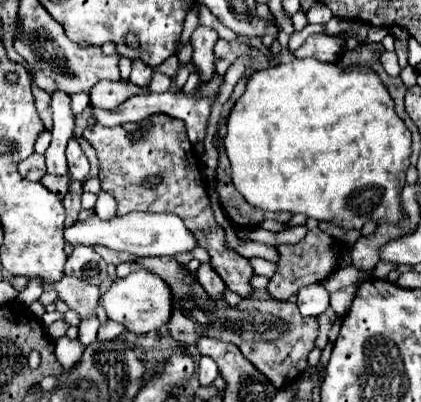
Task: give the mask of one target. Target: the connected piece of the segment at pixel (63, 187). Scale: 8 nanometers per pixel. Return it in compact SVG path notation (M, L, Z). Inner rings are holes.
M46 174L42 180L40 180L50 192L54 192L60 200L66 196L68 192L68 186L70 186L70 176L52 176L52 174Z

